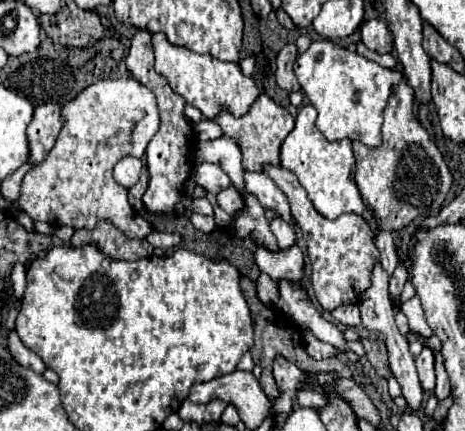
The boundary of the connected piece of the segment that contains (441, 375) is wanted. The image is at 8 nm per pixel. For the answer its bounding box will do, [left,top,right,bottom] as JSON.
[435,351,449,399]

